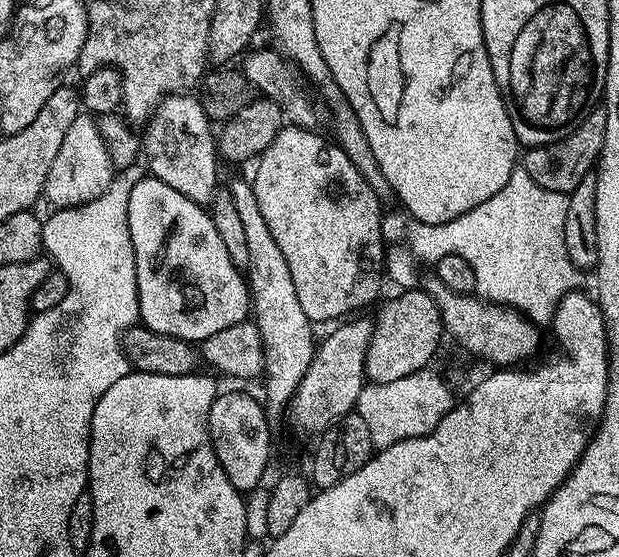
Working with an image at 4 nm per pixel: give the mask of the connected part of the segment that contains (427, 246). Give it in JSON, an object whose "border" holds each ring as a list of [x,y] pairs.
{"border":[[[520,166],[488,198],[488,202],[480,202],[468,214],[460,214],[460,218],[452,218],[452,222],[443,224],[425,224],[411,218],[405,211],[387,211],[382,217],[382,242],[384,245],[384,272],[397,287],[409,290],[419,283],[418,268],[414,263],[437,265],[445,256],[459,256],[472,266],[477,295],[484,300],[493,300],[496,304],[505,304],[521,312],[527,320],[539,326],[549,325],[553,321],[558,303],[579,287],[583,273],[568,258],[568,246],[564,246],[564,214],[568,210],[567,193],[556,190],[544,190],[528,178],[528,174]]]}

